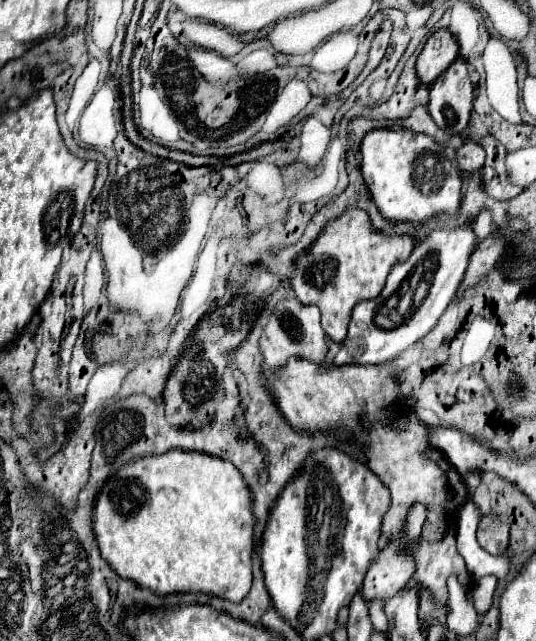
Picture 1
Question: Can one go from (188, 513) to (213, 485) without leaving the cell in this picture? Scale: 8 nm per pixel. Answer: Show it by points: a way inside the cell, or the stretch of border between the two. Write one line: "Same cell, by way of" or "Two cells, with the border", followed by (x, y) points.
Same cell, by way of (202, 491)

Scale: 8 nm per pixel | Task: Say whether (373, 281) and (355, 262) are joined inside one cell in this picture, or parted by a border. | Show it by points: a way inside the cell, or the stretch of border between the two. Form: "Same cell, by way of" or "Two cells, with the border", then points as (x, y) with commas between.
Same cell, by way of (366, 275)

